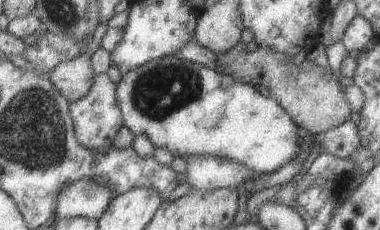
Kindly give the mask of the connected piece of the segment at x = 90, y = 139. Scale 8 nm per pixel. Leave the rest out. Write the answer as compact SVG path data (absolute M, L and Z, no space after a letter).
M106 72L94 74L86 95L68 103L76 141L82 144L82 147L98 153L106 153L108 148L113 145L113 137L116 132L123 125L123 119L115 100L115 83L110 81Z

